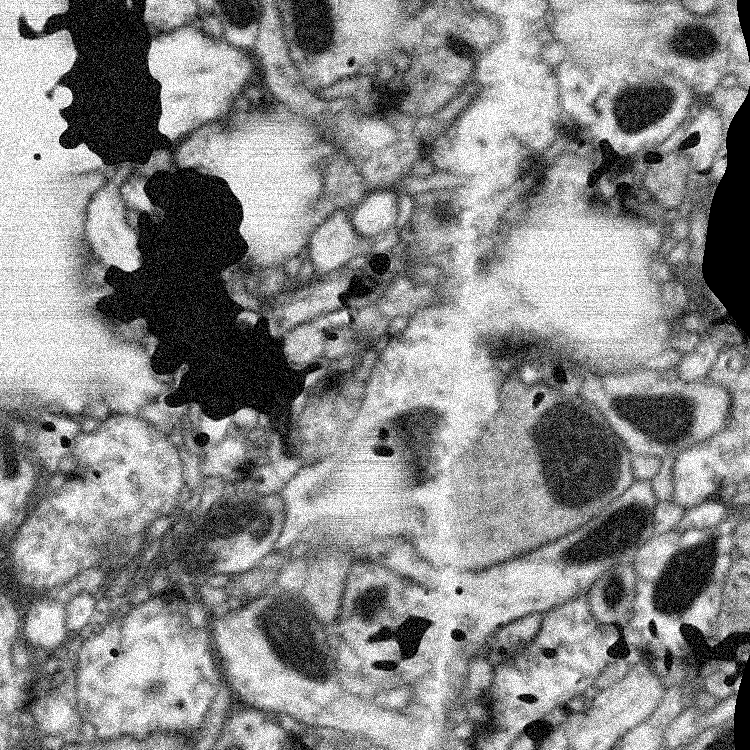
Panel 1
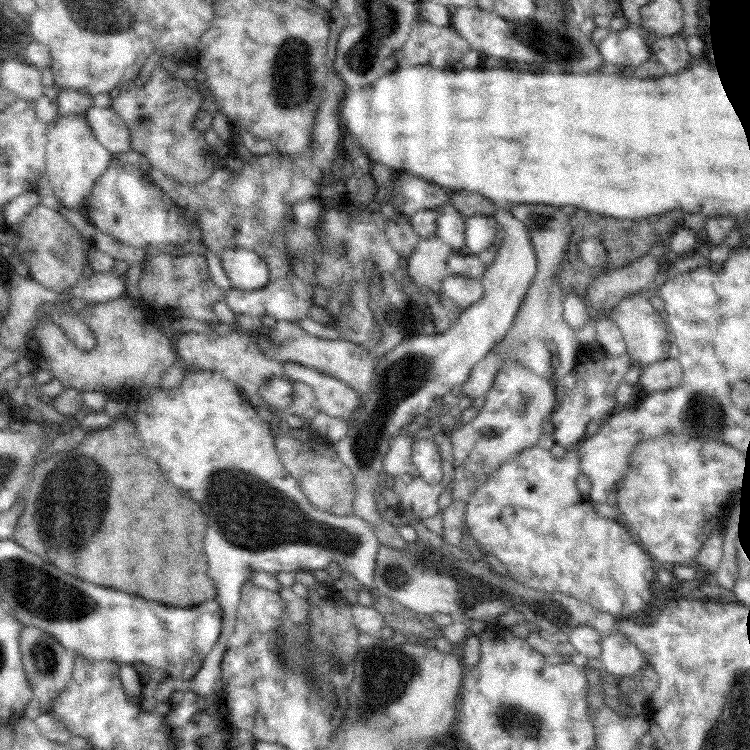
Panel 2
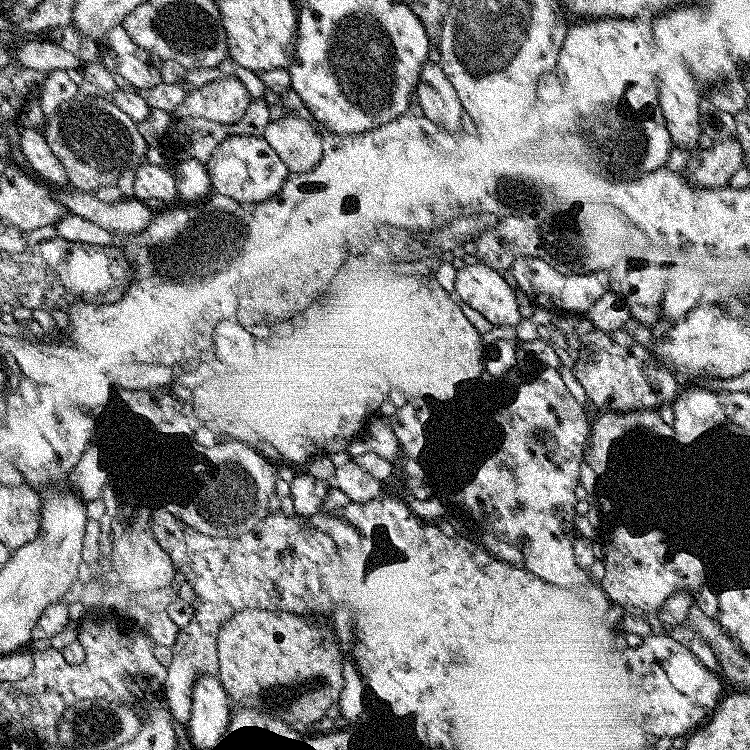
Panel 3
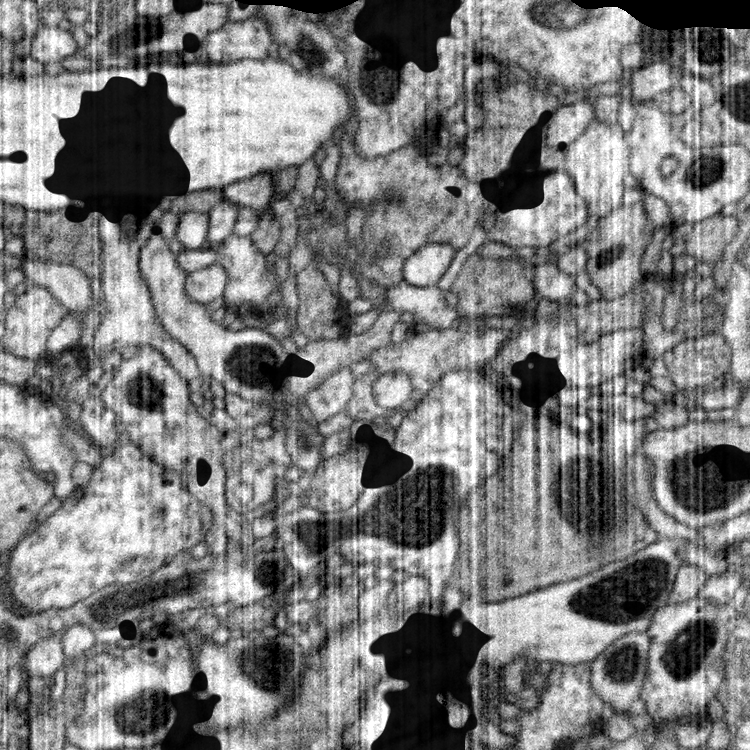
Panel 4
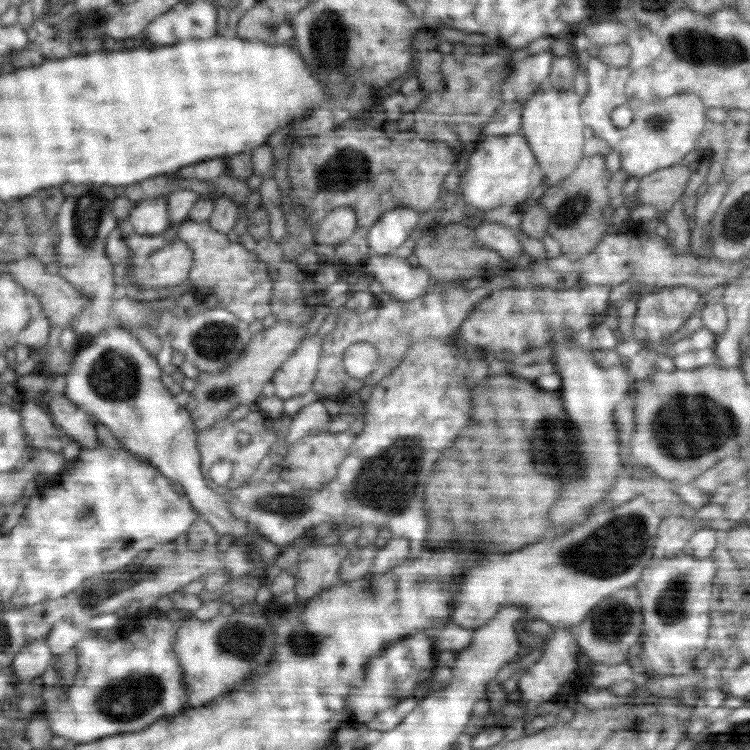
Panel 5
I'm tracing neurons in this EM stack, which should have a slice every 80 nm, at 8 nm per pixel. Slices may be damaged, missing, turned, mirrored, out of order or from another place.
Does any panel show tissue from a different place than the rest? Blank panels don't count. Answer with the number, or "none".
3

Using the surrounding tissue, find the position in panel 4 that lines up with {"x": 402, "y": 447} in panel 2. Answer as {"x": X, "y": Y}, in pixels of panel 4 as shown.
{"x": 266, "y": 443}

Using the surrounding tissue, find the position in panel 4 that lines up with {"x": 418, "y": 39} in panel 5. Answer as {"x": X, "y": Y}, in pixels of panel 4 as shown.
{"x": 470, "y": 74}

